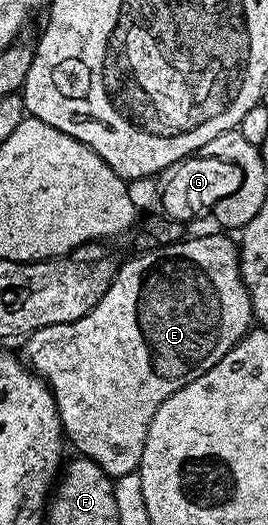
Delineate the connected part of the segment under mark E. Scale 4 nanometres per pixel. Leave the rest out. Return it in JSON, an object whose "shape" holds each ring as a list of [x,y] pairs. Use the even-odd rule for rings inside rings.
{"shape":[[[219,235],[223,236],[199,236],[196,240],[184,238],[173,244],[155,246],[152,247],[152,252],[143,252],[140,256],[125,261],[124,264],[120,263],[109,290],[105,290],[101,302],[97,302],[97,306],[93,306],[93,310],[88,316],[74,320],[71,324],[45,326],[26,337],[27,345],[24,346],[22,355],[31,371],[37,376],[42,376],[47,387],[51,389],[70,447],[72,444],[79,451],[76,453],[80,457],[97,462],[97,466],[101,466],[101,470],[105,470],[105,474],[109,477],[116,478],[138,473],[141,454],[145,450],[145,438],[149,434],[149,422],[153,422],[153,414],[157,414],[161,402],[165,402],[165,398],[177,394],[177,390],[184,388],[191,380],[201,378],[201,374],[205,374],[213,365],[221,362],[223,355],[242,336],[246,336],[252,327],[251,299],[239,269],[239,249],[236,241],[227,237],[230,235]]]}

